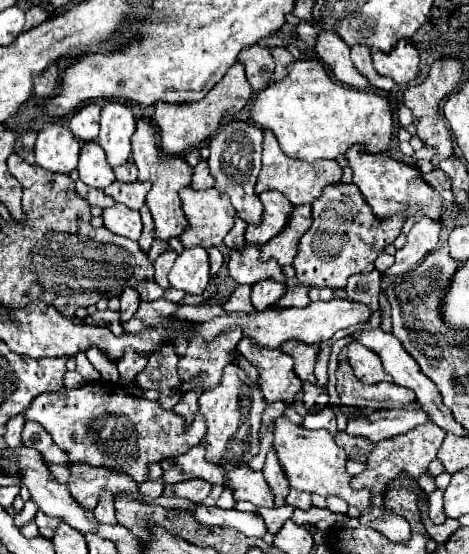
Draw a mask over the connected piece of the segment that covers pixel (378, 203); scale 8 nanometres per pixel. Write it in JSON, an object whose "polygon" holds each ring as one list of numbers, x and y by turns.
{"polygon":[[350,148,350,152,346,152,346,160,348,166,352,168,352,176,354,176,354,184,360,188,364,200,370,204,372,214,378,220,388,220,390,216,394,216,396,212,408,210,408,206,420,206,420,212,432,220,440,220,442,214,442,198,440,194,422,180,422,174,404,164,404,162,396,162,386,154,368,154,362,152,362,148]]}

